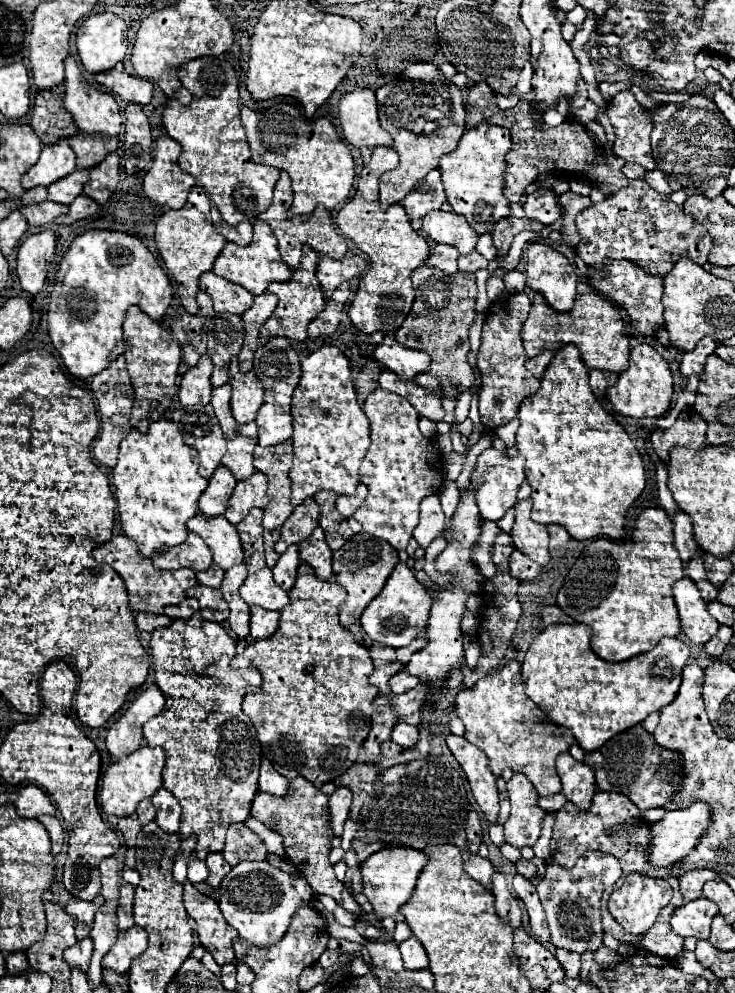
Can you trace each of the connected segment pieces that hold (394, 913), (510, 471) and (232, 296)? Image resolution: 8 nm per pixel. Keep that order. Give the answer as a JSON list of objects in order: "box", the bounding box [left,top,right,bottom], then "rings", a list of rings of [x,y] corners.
[{"box":[361,847,429,923],"rings":[[[387,847],[387,849],[381,849],[379,853],[371,855],[361,865],[363,893],[369,899],[369,903],[373,905],[373,913],[375,913],[377,921],[381,921],[385,917],[391,917],[395,923],[403,921],[403,915],[399,913],[399,909],[411,897],[411,893],[415,889],[415,881],[427,861],[429,859],[423,851],[409,849],[409,847]]]},{"box":[471,449,525,521],"rings":[[[485,449],[475,463],[471,473],[471,481],[475,487],[475,501],[479,505],[479,513],[485,521],[499,521],[515,503],[517,503],[517,489],[525,479],[525,459],[523,455],[507,455],[497,449]]]},{"box":[199,271,253,315],"rings":[[[211,271],[201,275],[199,289],[213,299],[213,309],[217,313],[243,315],[253,305],[253,295],[247,293],[247,289],[233,285],[231,281],[225,281],[223,277],[217,277]]]}]

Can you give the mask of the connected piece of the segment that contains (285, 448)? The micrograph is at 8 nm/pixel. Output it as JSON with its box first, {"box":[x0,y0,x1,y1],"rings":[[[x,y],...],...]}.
{"box":[253,443,293,529],"rings":[[[279,443],[273,447],[261,445],[255,447],[253,453],[255,469],[265,473],[269,483],[267,487],[269,503],[263,515],[265,529],[279,529],[293,511],[293,505],[289,501],[289,475],[287,475],[291,469],[291,457],[293,457],[291,443]]]}

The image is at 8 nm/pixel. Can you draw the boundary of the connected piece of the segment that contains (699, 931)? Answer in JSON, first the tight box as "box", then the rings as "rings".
{"box":[671,897,717,939],"rings":[[[699,897],[675,909],[671,915],[671,927],[681,937],[695,937],[695,939],[709,939],[711,919],[717,915],[717,905],[713,901]]]}

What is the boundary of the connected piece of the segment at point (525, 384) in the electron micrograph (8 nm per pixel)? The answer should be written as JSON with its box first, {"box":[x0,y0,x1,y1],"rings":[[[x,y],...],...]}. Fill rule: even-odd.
{"box":[477,291,539,427],"rings":[[[527,291],[521,293],[507,293],[499,301],[491,303],[489,313],[483,323],[481,333],[481,347],[477,351],[477,365],[481,369],[481,389],[477,393],[479,397],[479,415],[481,423],[485,427],[501,427],[509,423],[521,405],[521,401],[529,395],[533,395],[539,389],[539,379],[533,377],[525,369],[525,351],[521,343],[521,325],[527,319],[531,311],[531,299]]]}

